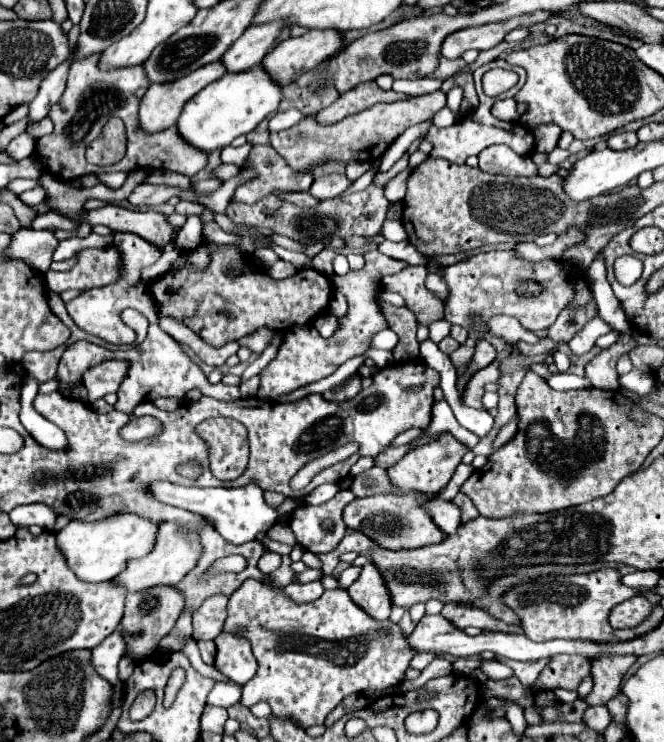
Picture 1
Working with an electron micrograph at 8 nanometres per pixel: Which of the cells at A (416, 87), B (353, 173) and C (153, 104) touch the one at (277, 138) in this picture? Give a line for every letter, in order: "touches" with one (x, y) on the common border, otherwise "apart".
A: touches (426, 94)
B: touches (358, 161)
C: apart

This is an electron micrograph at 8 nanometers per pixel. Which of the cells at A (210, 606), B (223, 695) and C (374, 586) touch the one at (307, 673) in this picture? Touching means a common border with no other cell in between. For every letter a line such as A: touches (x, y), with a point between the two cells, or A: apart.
A: touches (227, 612)
B: touches (241, 693)
C: touches (363, 609)

